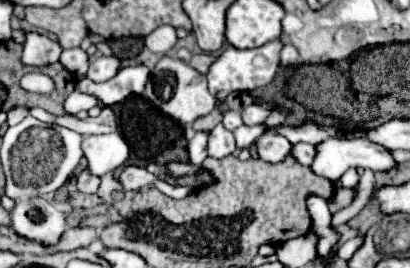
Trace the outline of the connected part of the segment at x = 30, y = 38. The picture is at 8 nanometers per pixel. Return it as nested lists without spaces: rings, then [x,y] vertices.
[[[27,34],[21,62],[25,66],[47,66],[47,64],[59,62],[61,52],[63,52],[63,48],[57,42],[49,40],[47,36]]]

